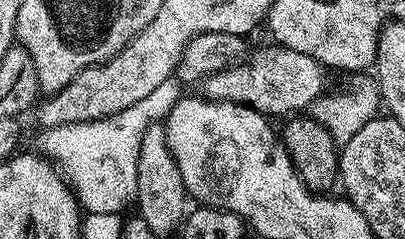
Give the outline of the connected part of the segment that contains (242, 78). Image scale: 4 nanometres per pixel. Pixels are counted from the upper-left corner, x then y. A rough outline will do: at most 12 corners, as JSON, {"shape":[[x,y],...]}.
{"shape":[[282,46],[202,77],[209,100],[268,117],[310,109],[325,69]]}

